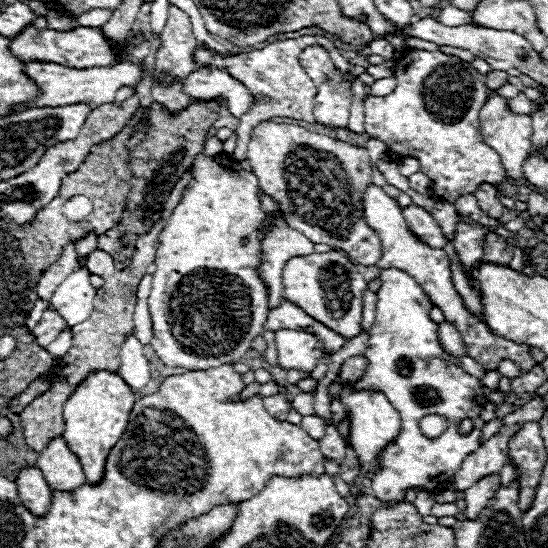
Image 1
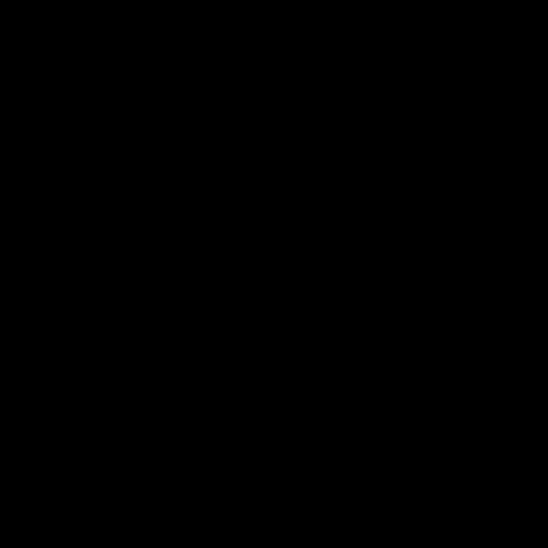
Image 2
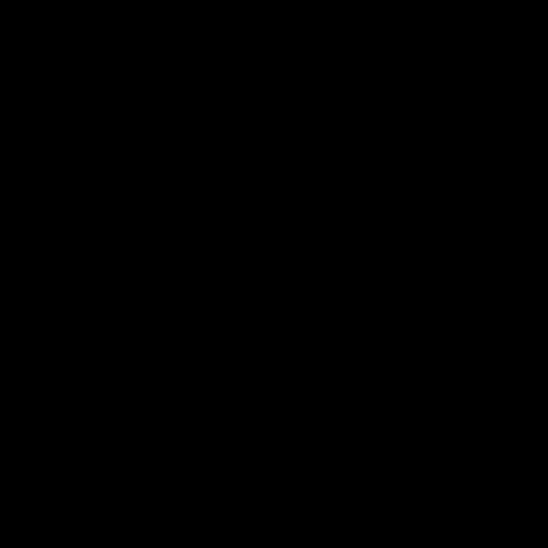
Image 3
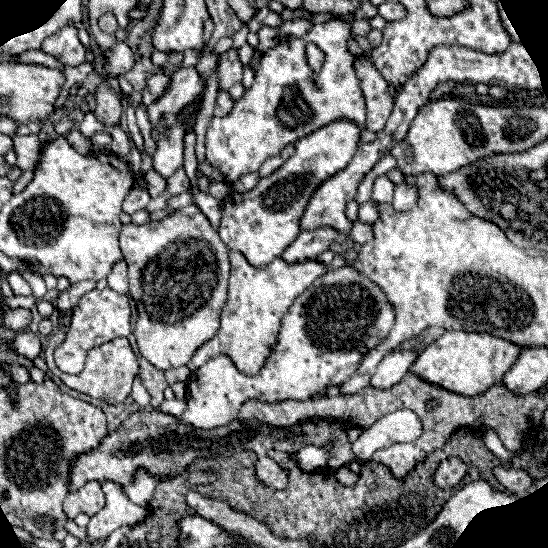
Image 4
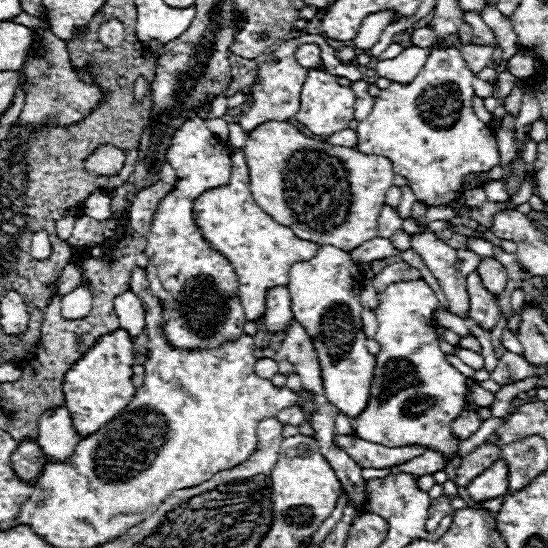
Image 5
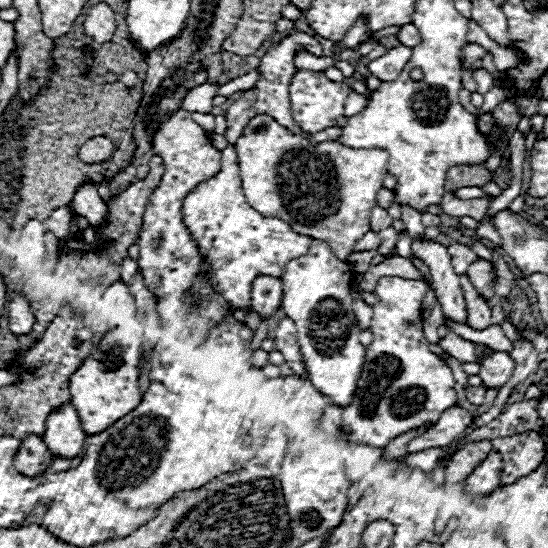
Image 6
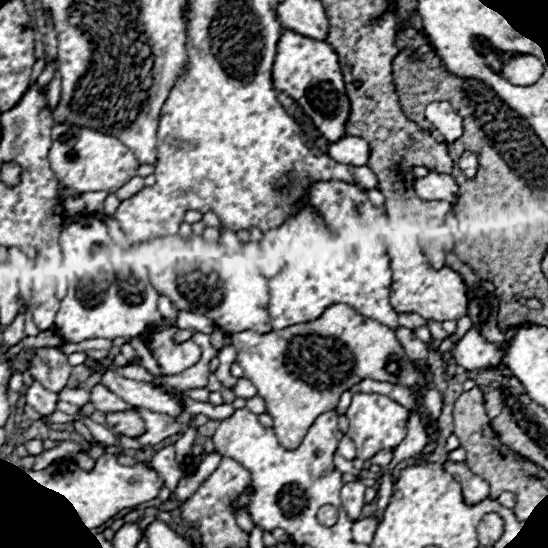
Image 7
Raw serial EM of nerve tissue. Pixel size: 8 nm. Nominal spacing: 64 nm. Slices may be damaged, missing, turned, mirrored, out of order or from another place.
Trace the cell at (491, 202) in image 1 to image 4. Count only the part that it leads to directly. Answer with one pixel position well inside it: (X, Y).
(107, 111)

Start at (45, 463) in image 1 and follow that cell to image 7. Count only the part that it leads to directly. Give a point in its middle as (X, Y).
(301, 13)

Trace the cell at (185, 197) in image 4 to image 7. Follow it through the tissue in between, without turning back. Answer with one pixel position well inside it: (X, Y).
(244, 388)

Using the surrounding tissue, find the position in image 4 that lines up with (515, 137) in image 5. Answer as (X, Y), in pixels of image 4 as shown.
(31, 140)

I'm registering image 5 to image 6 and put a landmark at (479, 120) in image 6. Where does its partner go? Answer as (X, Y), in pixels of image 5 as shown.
(487, 124)

